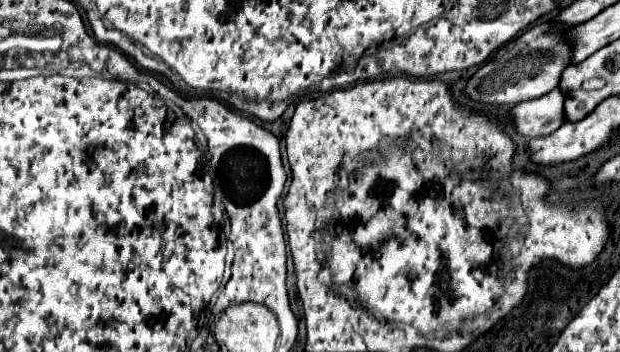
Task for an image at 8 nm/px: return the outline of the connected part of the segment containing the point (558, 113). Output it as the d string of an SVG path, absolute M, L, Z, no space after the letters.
M553 89L551 93L523 101L513 107L513 117L517 123L517 131L527 137L543 137L557 131L565 119L563 119L563 91Z

